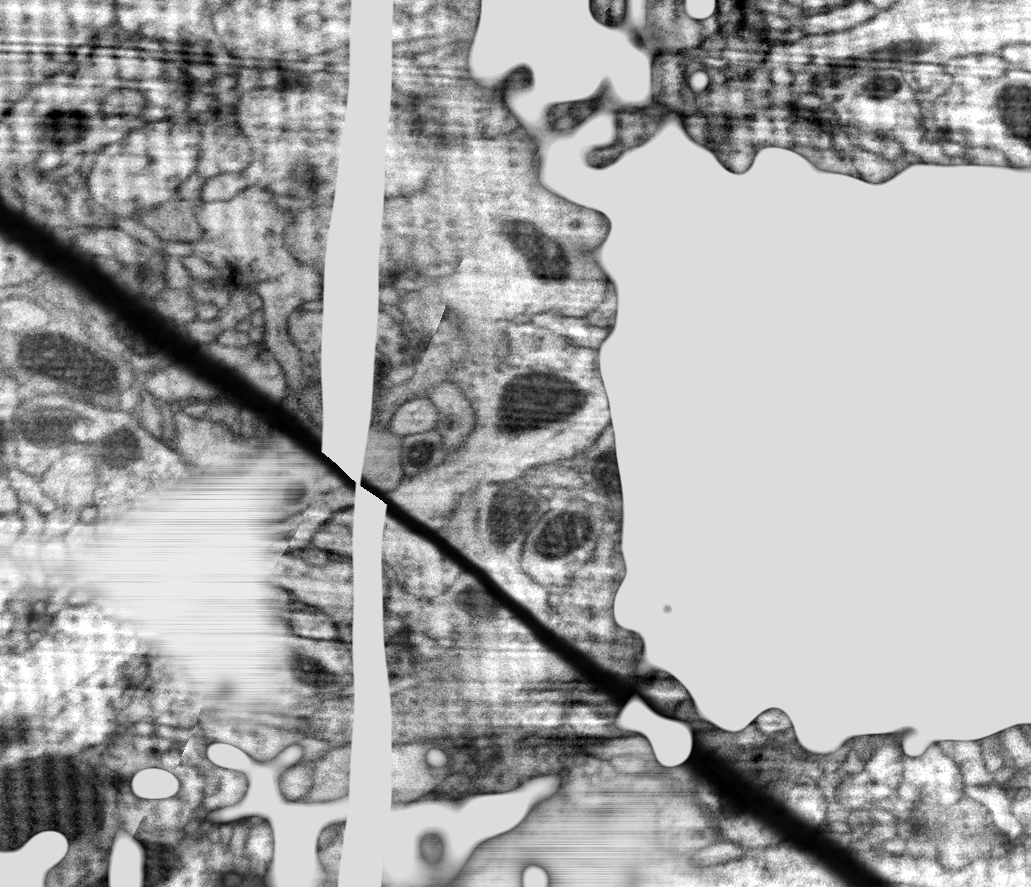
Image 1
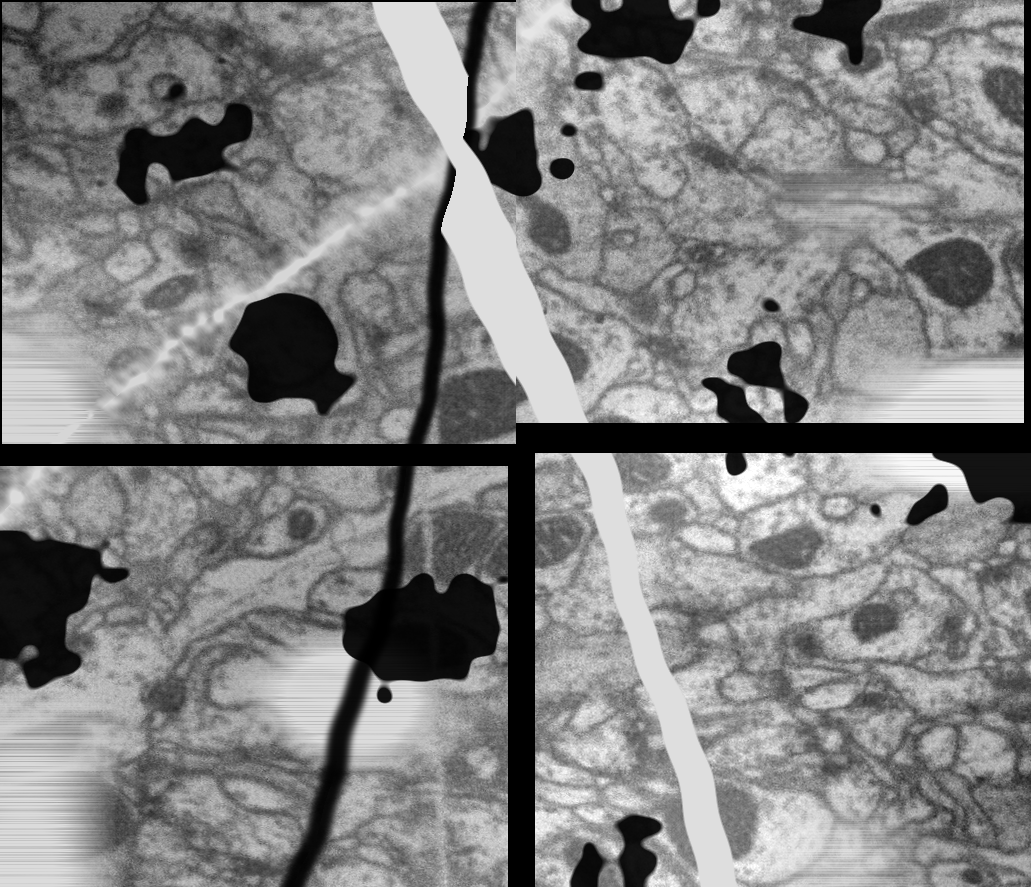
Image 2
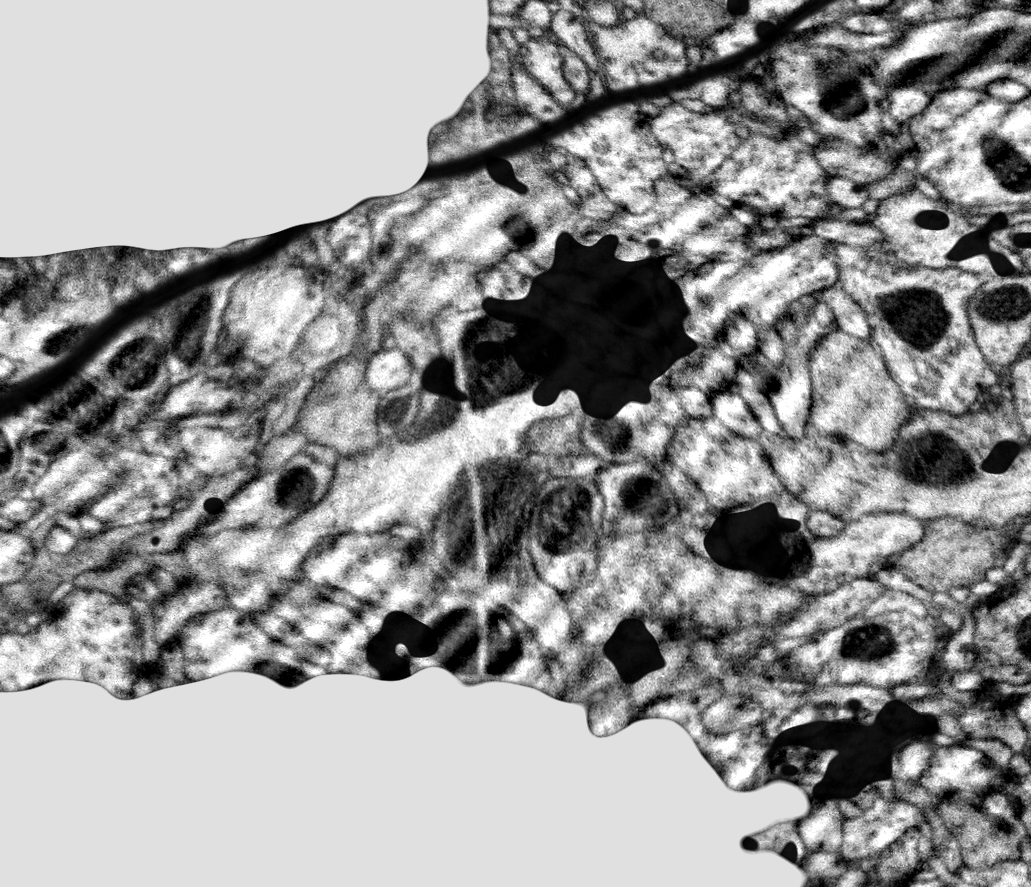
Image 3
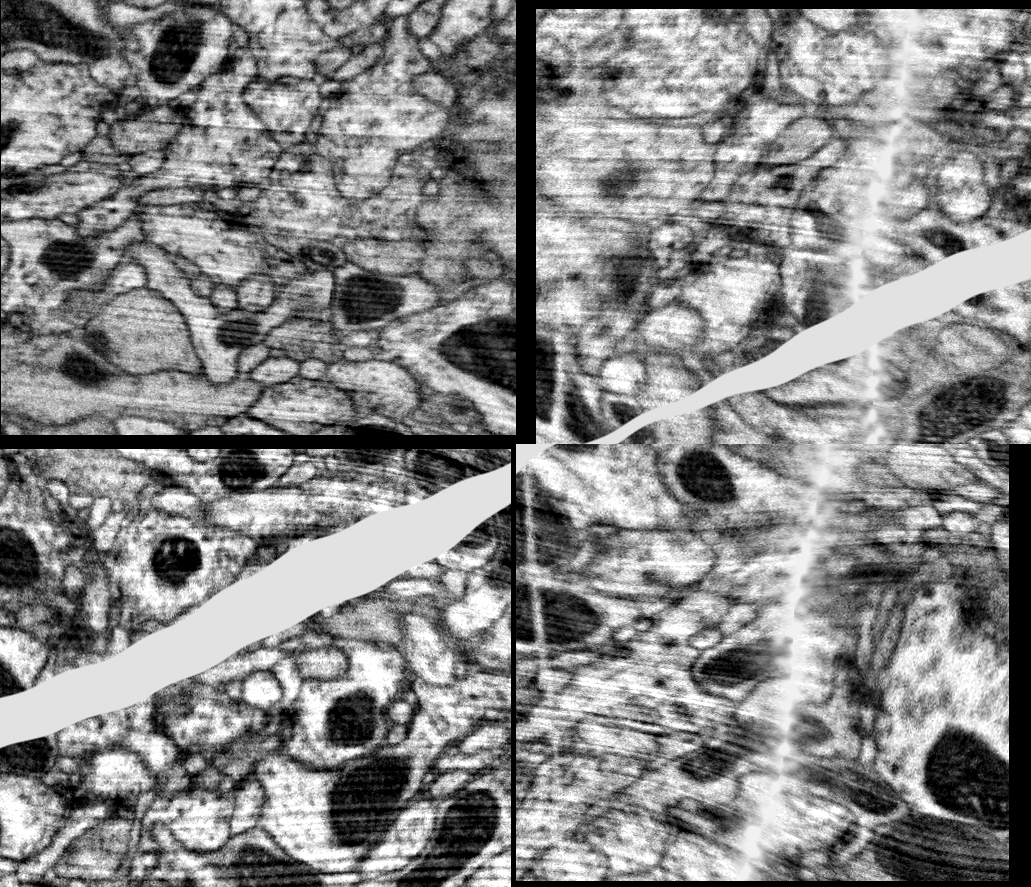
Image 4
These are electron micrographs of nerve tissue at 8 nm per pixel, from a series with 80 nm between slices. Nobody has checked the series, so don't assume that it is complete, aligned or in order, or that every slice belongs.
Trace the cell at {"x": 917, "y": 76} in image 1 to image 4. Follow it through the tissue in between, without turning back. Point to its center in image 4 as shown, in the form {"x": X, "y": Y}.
{"x": 110, "y": 73}

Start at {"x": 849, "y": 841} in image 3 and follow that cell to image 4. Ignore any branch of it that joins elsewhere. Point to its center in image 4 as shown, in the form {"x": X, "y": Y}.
{"x": 200, "y": 820}

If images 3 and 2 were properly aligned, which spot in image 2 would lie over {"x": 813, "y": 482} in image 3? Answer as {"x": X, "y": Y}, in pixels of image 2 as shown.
{"x": 841, "y": 473}

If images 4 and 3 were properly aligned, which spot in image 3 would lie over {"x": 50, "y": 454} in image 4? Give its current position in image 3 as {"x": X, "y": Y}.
{"x": 996, "y": 541}

